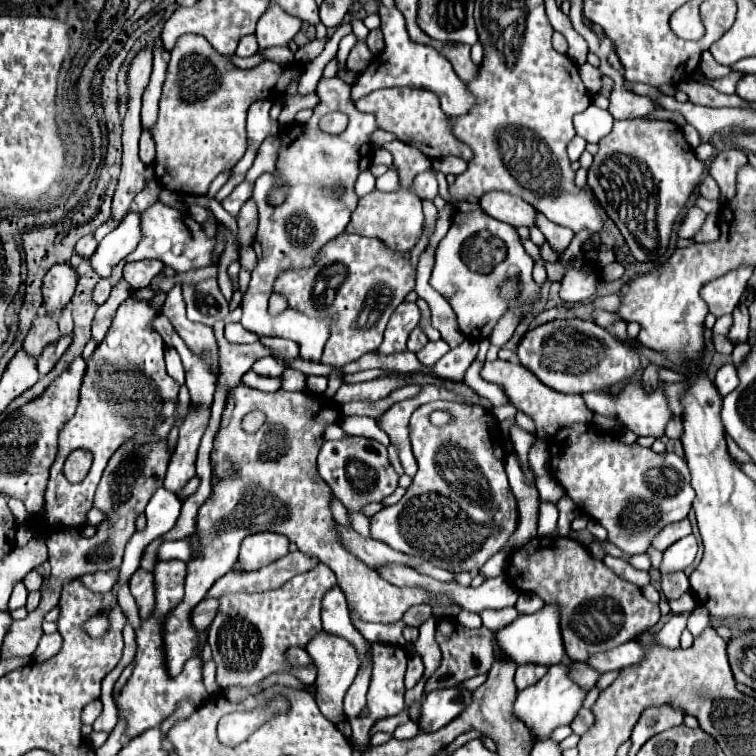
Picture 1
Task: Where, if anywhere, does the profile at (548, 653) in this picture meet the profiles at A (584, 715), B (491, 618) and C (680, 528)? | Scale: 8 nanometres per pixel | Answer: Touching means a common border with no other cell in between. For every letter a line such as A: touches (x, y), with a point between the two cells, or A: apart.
A: apart
B: touches (507, 625)
C: apart

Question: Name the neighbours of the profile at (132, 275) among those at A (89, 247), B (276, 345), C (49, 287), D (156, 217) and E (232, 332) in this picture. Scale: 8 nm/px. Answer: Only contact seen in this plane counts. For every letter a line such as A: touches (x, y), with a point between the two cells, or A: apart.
A: apart
B: apart
C: apart
D: touches (140, 261)
E: apart

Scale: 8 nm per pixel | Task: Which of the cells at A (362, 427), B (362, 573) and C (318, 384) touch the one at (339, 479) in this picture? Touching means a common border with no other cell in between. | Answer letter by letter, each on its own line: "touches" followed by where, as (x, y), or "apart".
A: touches (369, 439)
B: touches (317, 470)
C: apart

